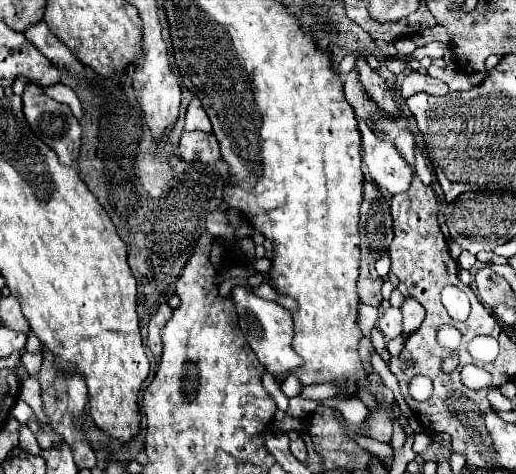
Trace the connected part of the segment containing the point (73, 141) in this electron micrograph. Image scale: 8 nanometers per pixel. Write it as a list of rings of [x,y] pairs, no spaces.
[[[36,84],[26,86],[26,90],[22,94],[22,102],[24,102],[24,116],[26,116],[32,132],[58,154],[62,164],[72,164],[72,160],[80,154],[82,128],[80,128],[78,120],[72,116],[70,108],[66,104],[58,104],[50,96],[46,96],[44,90]]]

